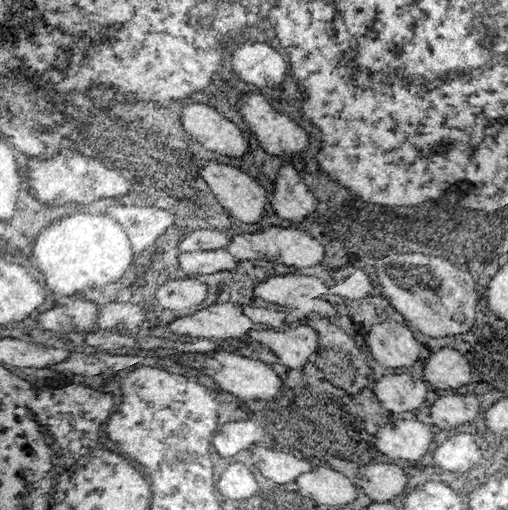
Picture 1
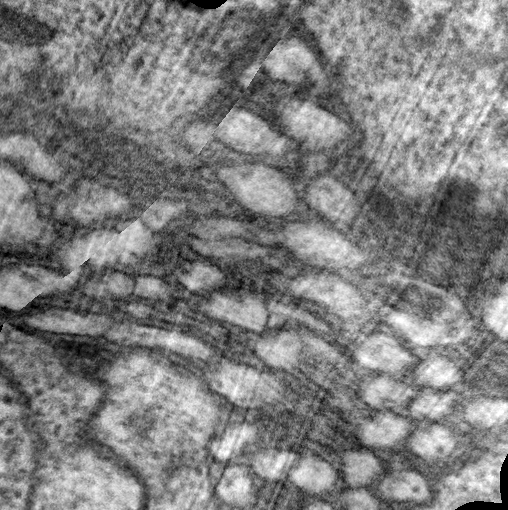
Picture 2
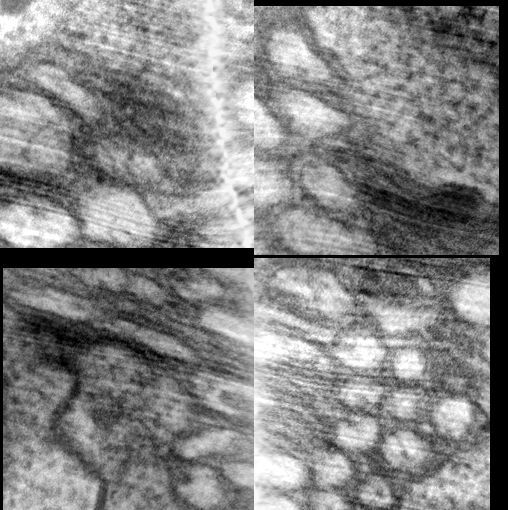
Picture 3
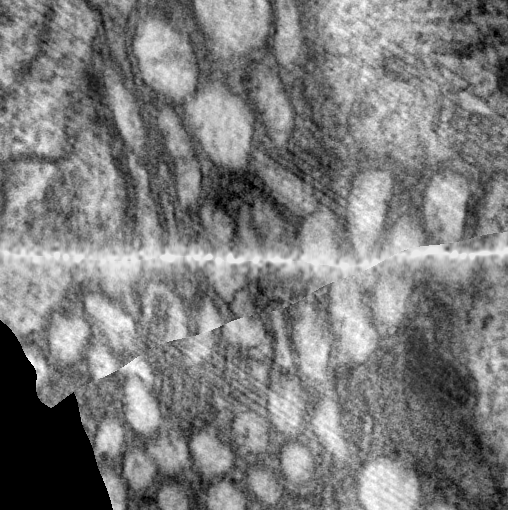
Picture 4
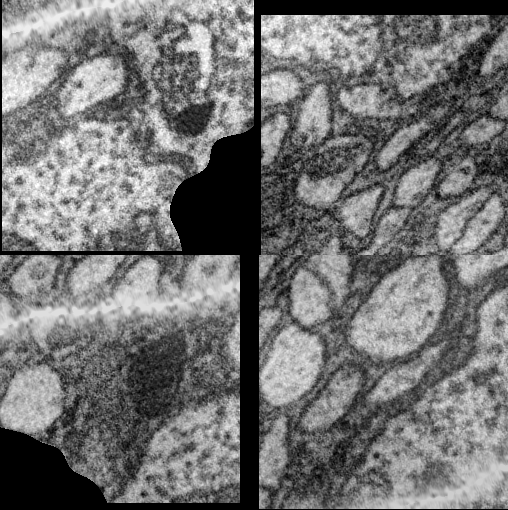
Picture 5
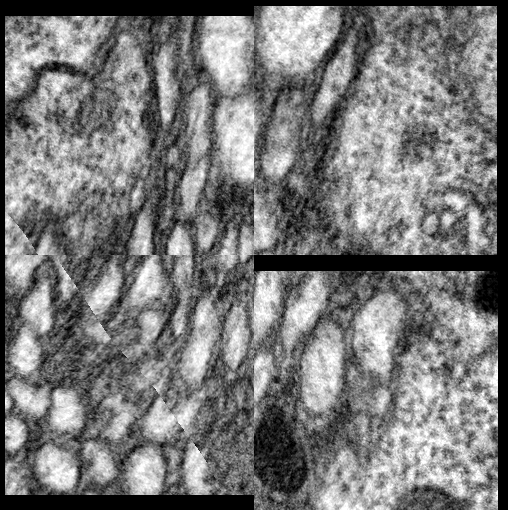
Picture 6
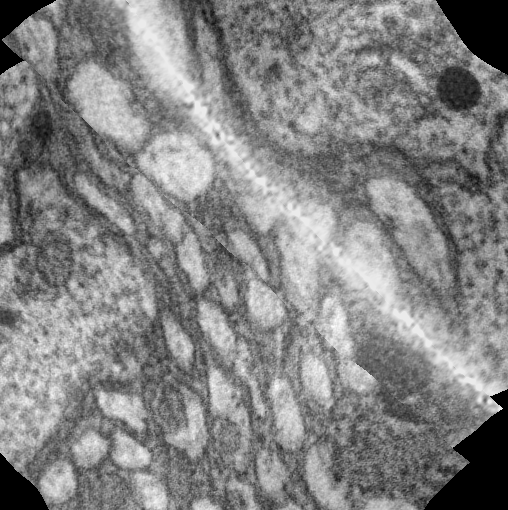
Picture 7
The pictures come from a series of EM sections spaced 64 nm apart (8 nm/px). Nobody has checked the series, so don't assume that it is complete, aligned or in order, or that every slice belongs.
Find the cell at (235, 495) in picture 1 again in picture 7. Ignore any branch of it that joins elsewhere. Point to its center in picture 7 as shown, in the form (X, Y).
(91, 450)

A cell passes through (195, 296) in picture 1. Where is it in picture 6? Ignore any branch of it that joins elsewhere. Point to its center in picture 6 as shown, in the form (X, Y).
(206, 229)

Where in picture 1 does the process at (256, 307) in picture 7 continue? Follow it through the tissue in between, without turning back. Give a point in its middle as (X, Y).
(197, 264)

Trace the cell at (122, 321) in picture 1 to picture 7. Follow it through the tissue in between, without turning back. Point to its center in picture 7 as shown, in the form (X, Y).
(192, 263)

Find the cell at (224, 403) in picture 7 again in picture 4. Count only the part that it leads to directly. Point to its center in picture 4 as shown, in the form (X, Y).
(240, 328)

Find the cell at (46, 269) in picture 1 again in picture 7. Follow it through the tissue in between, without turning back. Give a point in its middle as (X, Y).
(172, 160)

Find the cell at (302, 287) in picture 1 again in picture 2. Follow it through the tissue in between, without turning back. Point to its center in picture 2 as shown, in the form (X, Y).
(338, 296)

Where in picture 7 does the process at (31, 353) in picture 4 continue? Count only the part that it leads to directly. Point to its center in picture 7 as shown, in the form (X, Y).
(58, 485)

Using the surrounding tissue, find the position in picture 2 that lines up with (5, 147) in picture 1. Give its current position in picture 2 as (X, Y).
(15, 171)

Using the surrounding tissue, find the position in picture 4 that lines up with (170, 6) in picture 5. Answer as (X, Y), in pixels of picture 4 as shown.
(421, 111)

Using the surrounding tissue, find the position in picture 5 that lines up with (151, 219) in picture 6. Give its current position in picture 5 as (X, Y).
(411, 139)

